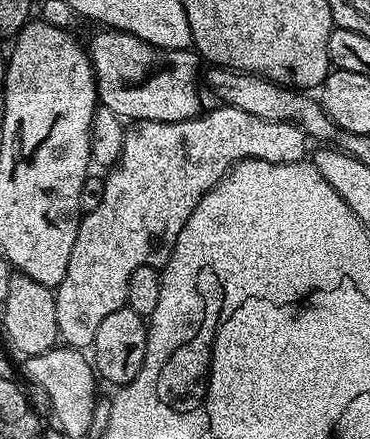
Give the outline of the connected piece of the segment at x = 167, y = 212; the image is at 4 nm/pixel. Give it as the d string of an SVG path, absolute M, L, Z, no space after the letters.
M218 105L215 108L215 111L207 110L188 121L172 121L171 123L165 123L164 121L134 121L127 126L124 145L118 162L109 168L108 174L105 176L104 197L100 197L100 205L96 205L96 209L87 211L81 216L78 232L76 233L76 245L72 245L72 253L68 257L68 273L64 273L64 281L60 281L60 285L54 291L58 338L65 346L79 349L93 348L96 329L100 329L104 317L108 317L110 314L116 313L116 309L126 306L128 277L132 277L132 272L141 267L156 267L159 269L165 267L170 259L172 249L176 245L176 237L180 237L180 229L184 229L184 225L188 221L188 217L192 217L196 205L206 196L208 191L211 191L225 177L226 172L235 163L243 163L245 159L263 159L273 163L301 163L307 158L306 146L308 146L308 140L295 123L264 121L264 117L252 117L252 113L244 113L244 109L236 109L225 105Z

